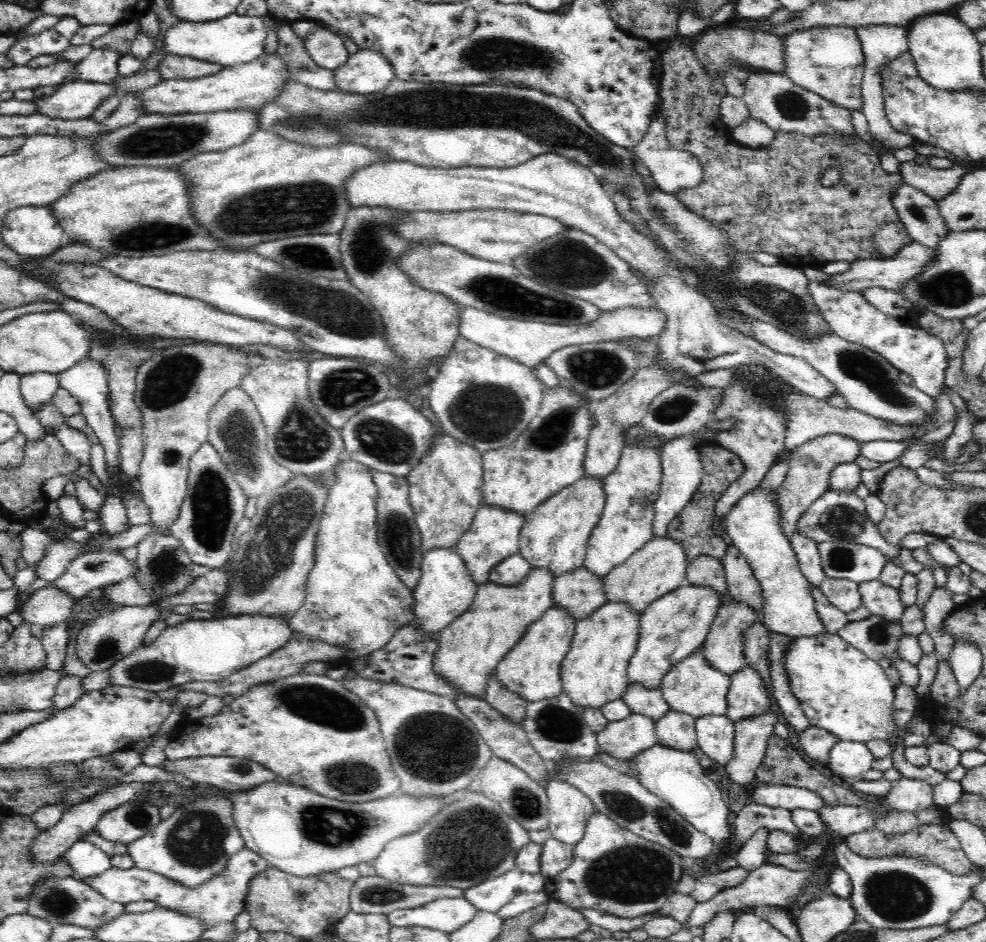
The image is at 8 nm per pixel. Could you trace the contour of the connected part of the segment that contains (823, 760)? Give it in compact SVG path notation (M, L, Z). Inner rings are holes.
M810 725L799 734L799 742L804 752L826 771L829 764L830 749L838 741L840 740L837 736L814 725Z

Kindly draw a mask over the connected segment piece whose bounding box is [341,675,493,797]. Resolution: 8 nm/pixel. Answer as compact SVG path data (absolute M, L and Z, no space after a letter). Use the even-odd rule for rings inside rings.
M360 675L343 679L341 683L374 710L391 763L401 780L400 792L416 797L439 797L476 785L493 752L452 697L398 683L381 683Z

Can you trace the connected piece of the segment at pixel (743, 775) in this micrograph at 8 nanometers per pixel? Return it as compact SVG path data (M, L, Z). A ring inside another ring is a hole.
M766 711L756 716L747 716L735 722L734 758L726 764L726 773L731 783L742 786L756 782L756 769L760 766L765 755L767 742L774 726L778 722L778 717L773 711Z

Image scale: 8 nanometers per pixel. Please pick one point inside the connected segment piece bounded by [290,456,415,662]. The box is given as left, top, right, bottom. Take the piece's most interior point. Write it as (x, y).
(354, 598)

